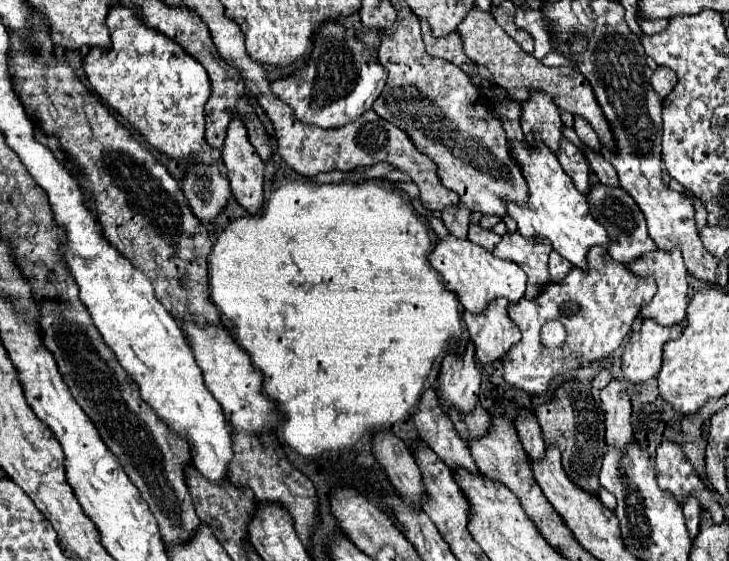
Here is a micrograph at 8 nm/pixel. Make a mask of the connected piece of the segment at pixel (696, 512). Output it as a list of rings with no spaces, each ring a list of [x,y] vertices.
[[[690,497],[690,499],[686,499],[686,501],[684,501],[682,511],[684,511],[684,517],[686,517],[686,527],[688,527],[690,539],[694,541],[694,539],[696,539],[696,533],[700,531],[700,517],[702,517],[702,509],[700,509],[698,501]]]

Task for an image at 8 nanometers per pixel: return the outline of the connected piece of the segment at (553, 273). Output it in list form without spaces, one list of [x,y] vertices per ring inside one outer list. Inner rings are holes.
[[[556,251],[550,253],[550,263],[548,263],[548,265],[550,265],[550,281],[552,281],[552,283],[562,281],[562,279],[568,275],[568,271],[572,269],[570,261],[562,259]]]

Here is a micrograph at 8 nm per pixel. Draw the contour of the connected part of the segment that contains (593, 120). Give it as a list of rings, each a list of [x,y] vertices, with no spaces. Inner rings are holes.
[[[478,7],[470,9],[470,13],[458,25],[458,33],[464,39],[466,55],[474,63],[488,67],[492,73],[492,81],[496,85],[502,85],[510,97],[514,97],[516,101],[522,103],[530,97],[532,91],[544,91],[544,93],[552,95],[556,105],[562,111],[584,117],[594,127],[594,131],[598,133],[602,145],[606,149],[614,151],[614,135],[610,131],[610,123],[606,123],[606,117],[602,115],[602,109],[598,107],[598,101],[594,99],[594,91],[592,91],[590,83],[586,83],[586,79],[582,79],[580,71],[576,71],[570,65],[564,65],[564,67],[542,65],[538,59],[534,59],[534,55],[524,53],[522,47],[518,47],[518,43],[514,39],[510,39],[510,35],[506,35],[506,31],[502,31],[502,27],[496,23],[496,19],[490,13],[480,11]],[[576,89],[580,89],[580,97],[576,97]]]

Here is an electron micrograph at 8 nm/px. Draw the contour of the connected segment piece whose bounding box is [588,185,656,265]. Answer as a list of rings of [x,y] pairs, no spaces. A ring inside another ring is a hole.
[[[592,185],[590,195],[588,195],[588,203],[590,203],[592,217],[608,231],[608,237],[610,237],[608,255],[614,261],[628,265],[634,259],[640,259],[642,255],[656,249],[656,243],[648,235],[642,211],[636,207],[634,199],[624,189],[620,189],[620,187],[614,189],[614,187],[606,187],[606,185]]]

